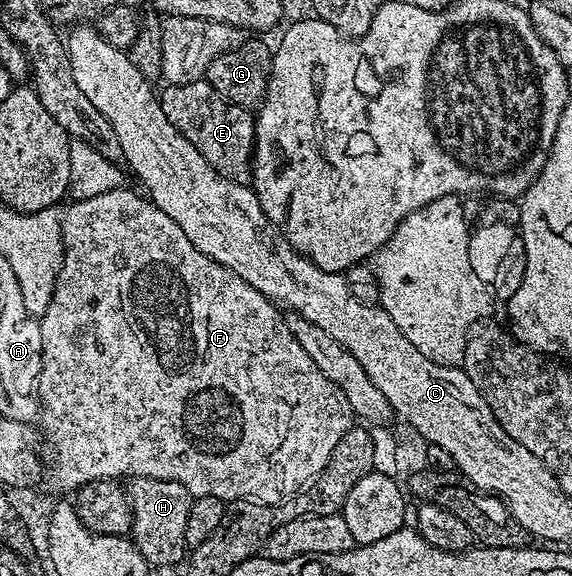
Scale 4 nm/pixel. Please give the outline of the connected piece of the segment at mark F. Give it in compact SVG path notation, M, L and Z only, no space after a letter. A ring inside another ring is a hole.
M127 189L101 192L101 196L72 201L72 206L61 214L63 263L53 300L49 300L49 308L39 318L43 341L43 367L37 387L42 403L41 430L46 441L48 438L56 450L56 454L49 458L51 486L63 493L60 495L67 496L93 480L119 480L122 474L127 474L136 478L176 482L191 493L192 499L217 496L224 504L254 500L265 506L278 507L286 498L293 497L306 482L307 485L314 483L325 464L329 464L329 456L333 448L337 448L337 440L341 440L341 436L345 436L353 425L349 400L345 400L345 392L341 392L341 388L337 388L337 384L333 384L333 380L329 380L325 372L309 360L305 348L301 348L293 332L289 332L287 319L276 303L257 292L253 284L245 284L245 280L229 272L229 268L217 264L217 260L205 256L205 252L197 249L189 236L185 236L185 232L181 232L181 228L177 228L177 224L173 224L173 220L169 220L169 216L165 216L165 212L161 212L150 198Z

